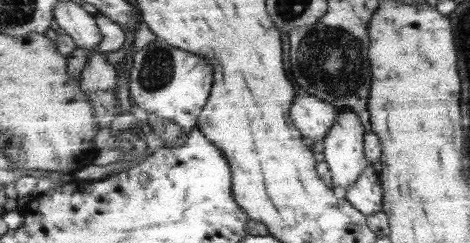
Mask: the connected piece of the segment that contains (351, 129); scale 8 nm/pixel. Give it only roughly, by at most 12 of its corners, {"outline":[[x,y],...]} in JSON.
{"outline":[[349,108],[324,139],[331,184],[351,188],[362,176],[365,127]]}

